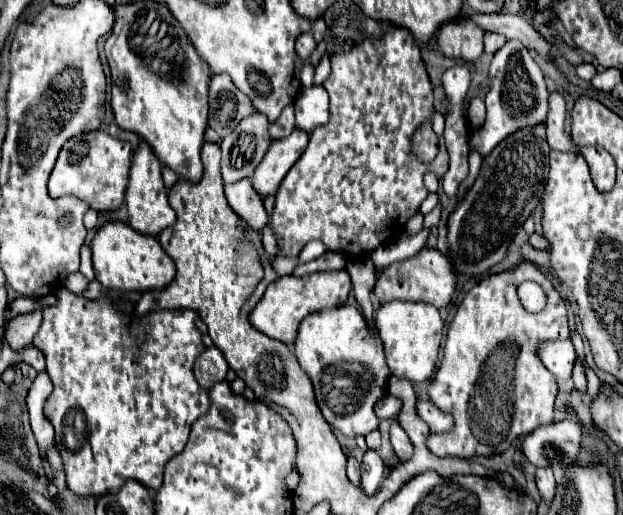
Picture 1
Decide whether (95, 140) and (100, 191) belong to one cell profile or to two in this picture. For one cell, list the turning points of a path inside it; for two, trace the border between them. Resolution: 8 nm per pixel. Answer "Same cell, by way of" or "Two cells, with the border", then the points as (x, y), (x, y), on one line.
Same cell, by way of (101, 166)

